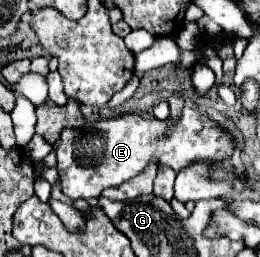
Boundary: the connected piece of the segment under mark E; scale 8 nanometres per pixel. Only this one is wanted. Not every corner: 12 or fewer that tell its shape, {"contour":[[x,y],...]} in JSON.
{"contour":[[195,106],[63,130],[61,192],[99,198],[155,158],[229,162],[235,142]]}

